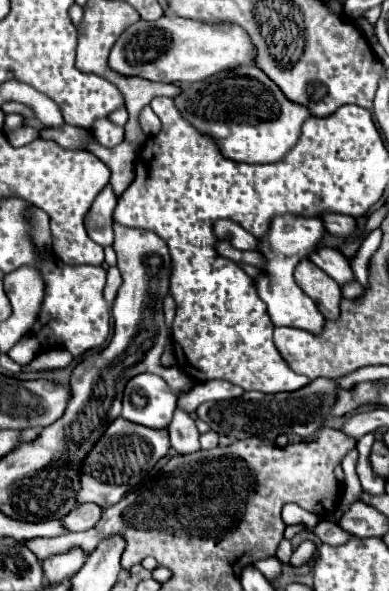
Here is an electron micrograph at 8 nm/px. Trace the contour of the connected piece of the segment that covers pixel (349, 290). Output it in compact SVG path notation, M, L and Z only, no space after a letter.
M353 281L353 285L343 285L341 291L343 291L343 297L349 299L349 301L357 301L357 299L361 299L363 293L365 293L365 289L363 289L357 281Z

